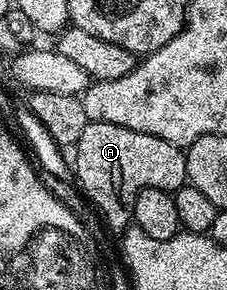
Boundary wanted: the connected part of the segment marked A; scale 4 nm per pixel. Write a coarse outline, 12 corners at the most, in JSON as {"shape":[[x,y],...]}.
{"shape":[[88,122],[77,187],[108,232],[132,222],[142,187],[188,182],[184,148]]}

